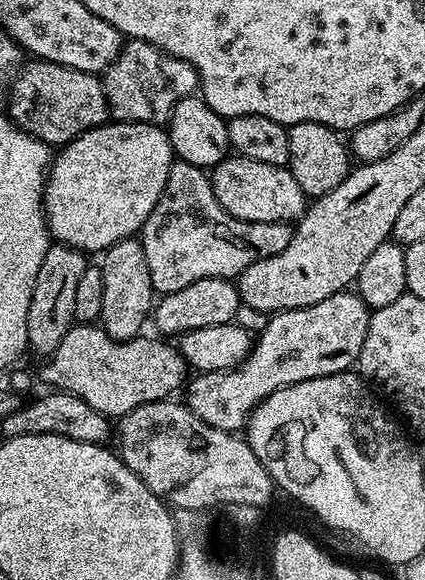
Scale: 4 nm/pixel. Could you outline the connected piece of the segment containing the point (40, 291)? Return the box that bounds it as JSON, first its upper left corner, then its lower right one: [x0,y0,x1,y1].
[28,244,88,356]

